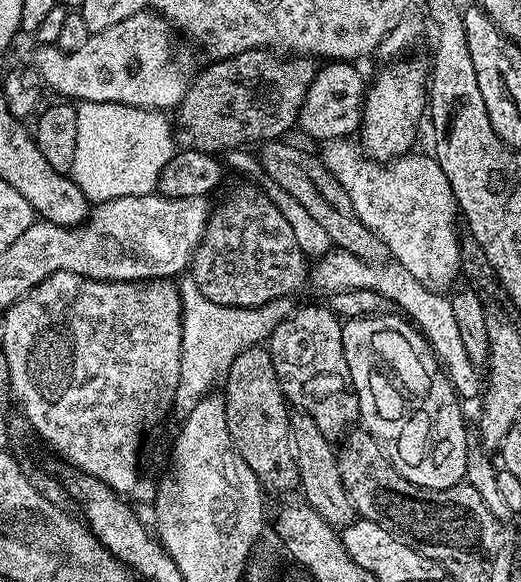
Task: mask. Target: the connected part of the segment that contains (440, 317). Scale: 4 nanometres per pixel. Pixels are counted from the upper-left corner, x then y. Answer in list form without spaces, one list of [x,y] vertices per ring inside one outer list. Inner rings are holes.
[[[279,189],[273,190],[270,198],[275,207],[286,218],[295,240],[306,255],[325,253],[307,268],[307,284],[314,290],[324,294],[336,294],[340,291],[372,290],[391,300],[394,305],[416,325],[417,329],[427,338],[429,345],[437,356],[437,360],[444,366],[448,380],[453,389],[464,399],[477,398],[482,389],[482,377],[479,370],[466,352],[466,345],[460,338],[458,323],[455,322],[452,300],[439,290],[432,290],[420,280],[414,278],[401,265],[395,263],[368,263],[348,253],[346,250],[333,248],[321,225],[306,212],[303,205],[290,193]],[[388,264],[388,265],[386,265]],[[445,296],[445,297],[444,297]],[[402,309],[402,310],[401,310]]]

